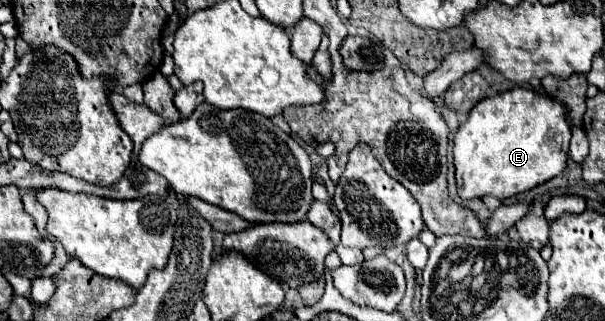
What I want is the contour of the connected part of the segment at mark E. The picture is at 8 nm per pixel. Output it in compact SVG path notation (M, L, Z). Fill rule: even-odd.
M515 87L505 93L481 99L471 109L467 121L459 125L453 139L453 163L459 197L481 199L485 195L493 195L495 199L503 201L557 177L567 167L569 139L571 127L565 119L565 105L557 99L551 99L525 87Z

